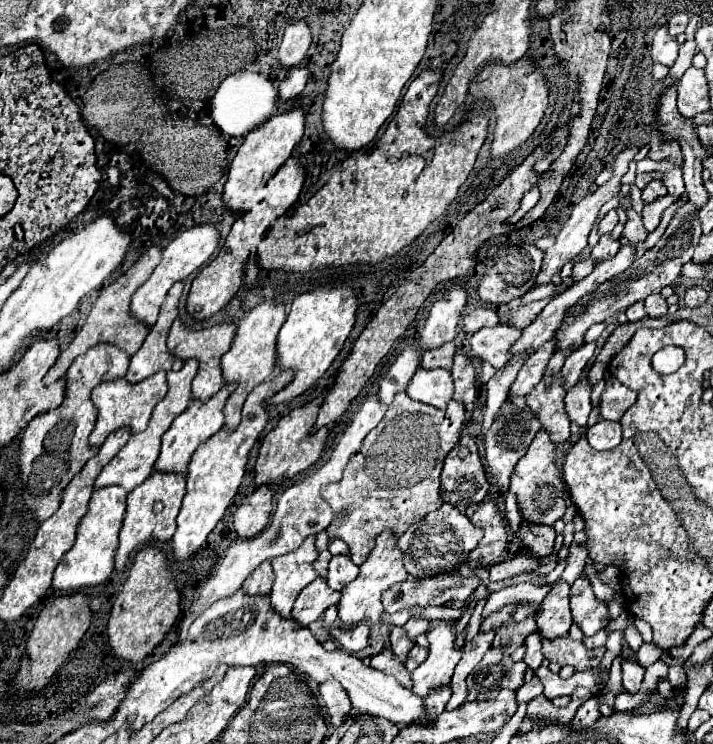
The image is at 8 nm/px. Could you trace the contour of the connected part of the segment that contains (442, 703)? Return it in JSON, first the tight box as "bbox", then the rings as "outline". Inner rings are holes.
{"bbox":[424,685,452,719],"outline":[[[444,685],[442,689],[434,689],[434,693],[430,693],[430,697],[426,697],[426,699],[424,699],[424,705],[426,705],[426,711],[428,711],[430,719],[438,717],[438,713],[442,713],[442,711],[444,711],[444,707],[446,707],[446,703],[448,703],[450,695],[452,695],[450,687],[448,687],[448,685]]]}

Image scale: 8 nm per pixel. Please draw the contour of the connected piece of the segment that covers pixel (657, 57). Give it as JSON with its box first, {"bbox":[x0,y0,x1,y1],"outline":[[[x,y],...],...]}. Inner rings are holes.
{"bbox":[652,25,678,67],"outline":[[[662,25],[652,41],[652,59],[666,67],[672,67],[678,57],[678,41],[668,33],[668,25]]]}

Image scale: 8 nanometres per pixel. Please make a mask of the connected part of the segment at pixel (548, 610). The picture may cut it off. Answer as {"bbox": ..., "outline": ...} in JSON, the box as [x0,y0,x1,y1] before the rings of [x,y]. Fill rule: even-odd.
{"bbox":[536,581,572,639],"outline":[[[558,581],[550,587],[548,595],[540,605],[540,611],[536,613],[536,623],[540,627],[540,635],[546,639],[558,639],[568,635],[568,629],[572,625],[568,583]]]}

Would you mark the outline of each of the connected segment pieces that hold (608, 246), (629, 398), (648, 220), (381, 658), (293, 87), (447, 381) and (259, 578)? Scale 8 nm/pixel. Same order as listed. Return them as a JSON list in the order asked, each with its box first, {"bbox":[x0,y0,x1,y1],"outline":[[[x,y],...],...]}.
[{"bbox":[592,233,622,261],"outline":[[[606,233],[606,235],[602,235],[600,243],[592,249],[592,259],[594,259],[594,261],[612,259],[612,257],[618,253],[620,247],[622,247],[622,243],[620,243],[618,239],[612,239],[610,233]]]},{"bbox":[600,377,636,421],"outline":[[[615,377],[606,380],[604,393],[600,395],[600,417],[606,421],[620,421],[622,413],[636,401],[636,393],[630,391],[628,387],[622,385]]]},{"bbox":[644,195,678,233],"outline":[[[666,195],[666,197],[656,199],[654,203],[650,203],[650,205],[644,207],[644,227],[646,227],[648,233],[652,233],[652,231],[658,227],[664,209],[670,207],[670,205],[676,203],[676,201],[678,201],[678,197],[674,197],[674,195]]]},{"bbox":[370,651,414,689],"outline":[[[384,651],[384,653],[374,655],[372,661],[370,661],[370,665],[372,665],[374,669],[378,669],[378,671],[384,671],[384,673],[388,673],[388,675],[394,675],[404,687],[412,689],[414,681],[410,681],[410,671],[406,671],[404,663],[398,661],[392,651]]]},{"bbox":[280,67,308,101],"outline":[[[294,67],[288,71],[288,77],[280,83],[280,99],[288,101],[300,95],[300,91],[304,89],[306,81],[308,81],[308,67]]]},{"bbox":[406,367,454,409],"outline":[[[418,367],[418,371],[414,373],[412,381],[406,387],[406,393],[414,401],[432,405],[436,409],[446,409],[448,401],[452,399],[452,393],[454,393],[450,371],[446,371],[446,369],[428,371],[428,369]]]},{"bbox":[242,561,272,595],"outline":[[[264,561],[260,563],[252,575],[244,581],[242,589],[250,595],[270,595],[270,587],[272,587],[272,567],[270,567],[270,561]]]}]

